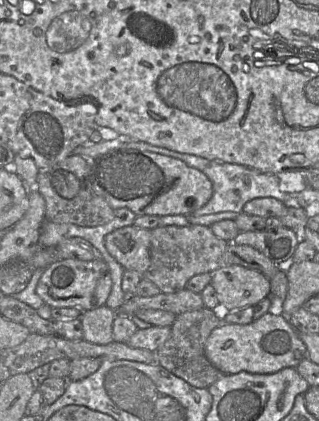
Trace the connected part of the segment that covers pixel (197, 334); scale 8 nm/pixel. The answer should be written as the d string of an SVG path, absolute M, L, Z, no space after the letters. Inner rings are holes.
M205 307L177 315L171 325L170 337L155 352L156 363L193 387L208 389L225 375L213 366L205 356L206 341L211 332L221 324L222 320L219 316Z

